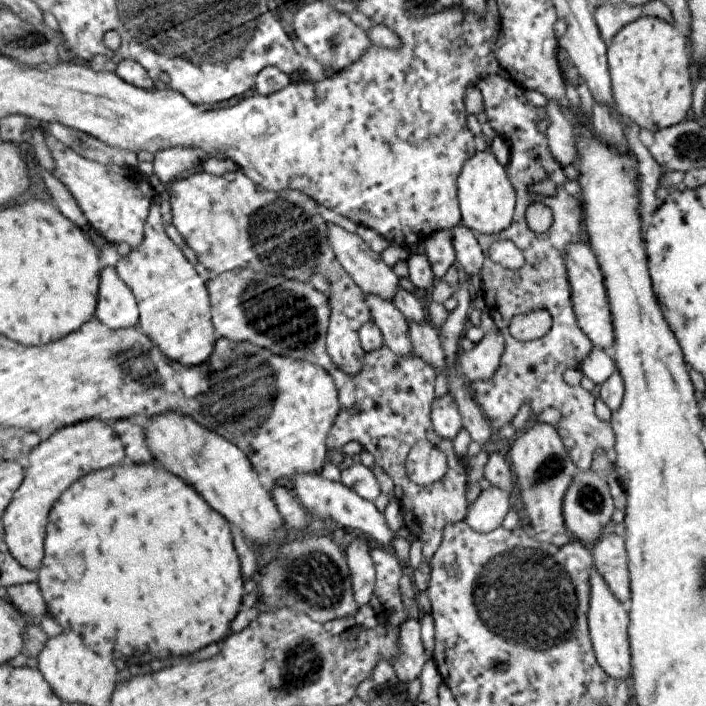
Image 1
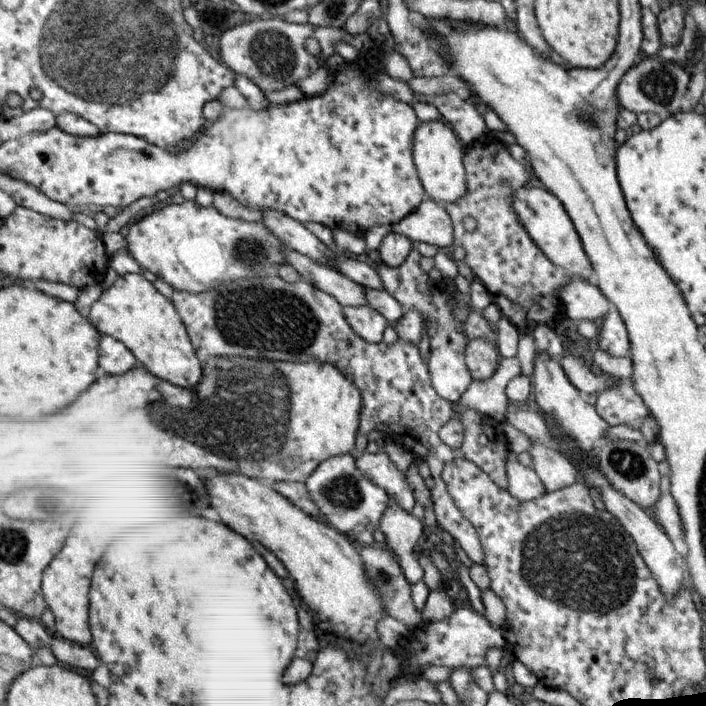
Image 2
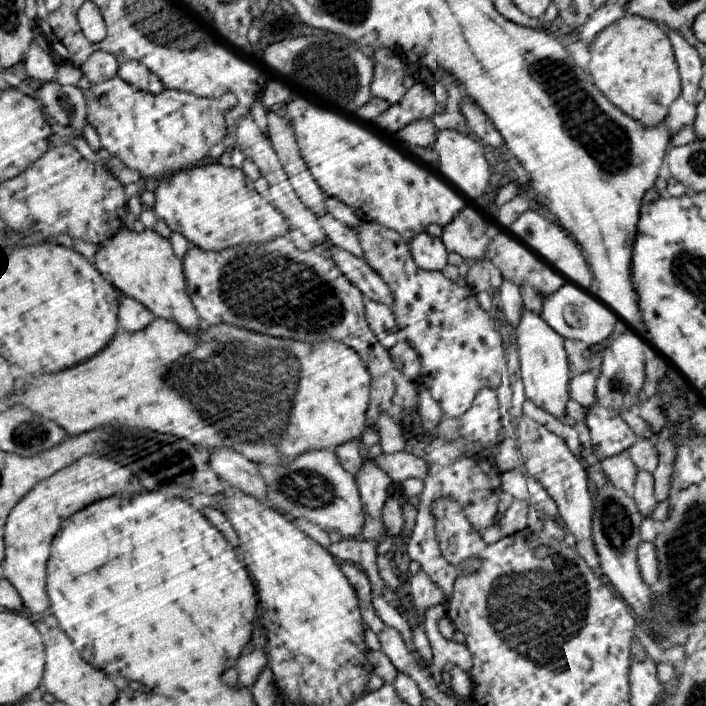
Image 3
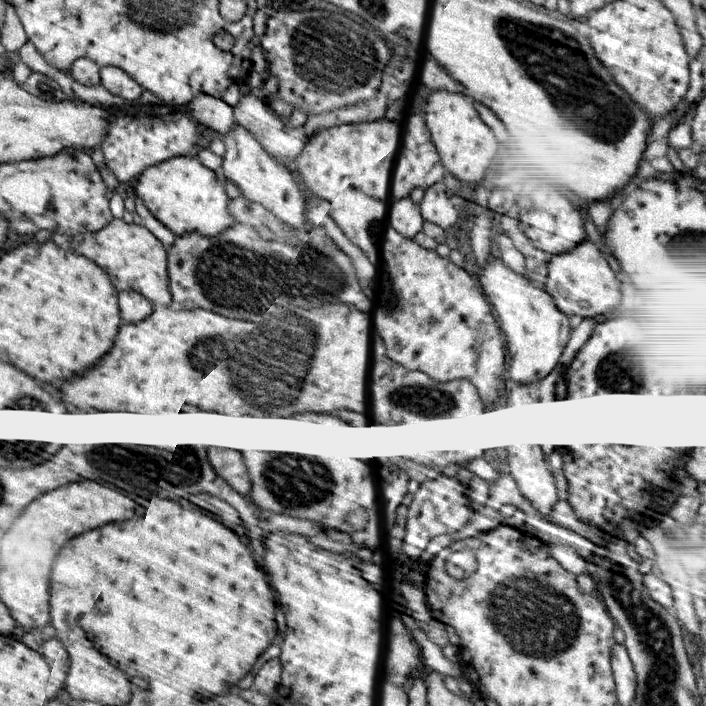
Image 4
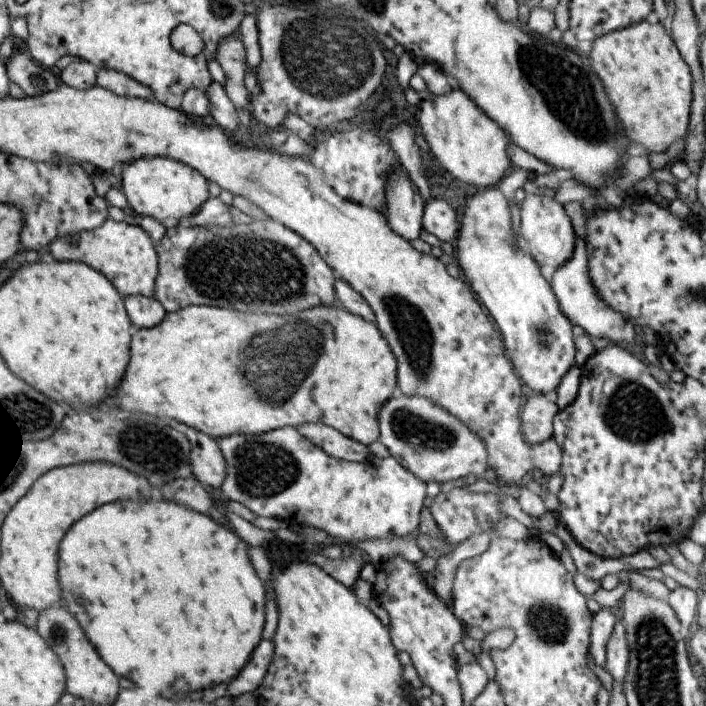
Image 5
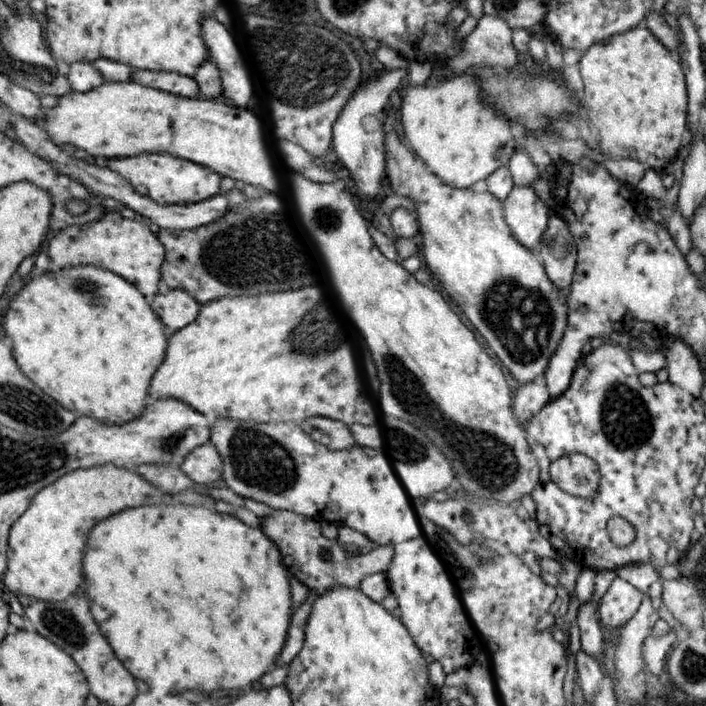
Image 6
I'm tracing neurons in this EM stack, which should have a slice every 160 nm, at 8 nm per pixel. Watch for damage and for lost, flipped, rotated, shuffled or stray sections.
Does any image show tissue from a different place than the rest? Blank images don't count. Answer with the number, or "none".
none

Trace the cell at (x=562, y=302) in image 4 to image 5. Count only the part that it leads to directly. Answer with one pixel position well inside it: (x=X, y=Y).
(x=572, y=283)

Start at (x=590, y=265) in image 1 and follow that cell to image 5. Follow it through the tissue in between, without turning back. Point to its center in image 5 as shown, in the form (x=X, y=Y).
(x=547, y=231)

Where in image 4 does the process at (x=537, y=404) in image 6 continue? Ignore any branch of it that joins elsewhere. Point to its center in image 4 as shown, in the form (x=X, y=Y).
(x=528, y=463)

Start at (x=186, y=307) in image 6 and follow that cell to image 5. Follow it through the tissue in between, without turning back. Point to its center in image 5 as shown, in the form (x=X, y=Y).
(x=146, y=312)

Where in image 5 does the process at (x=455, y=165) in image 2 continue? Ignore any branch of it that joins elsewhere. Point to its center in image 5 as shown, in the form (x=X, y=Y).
(x=473, y=149)

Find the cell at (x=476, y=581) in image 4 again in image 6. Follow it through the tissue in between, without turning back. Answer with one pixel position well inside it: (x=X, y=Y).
(x=529, y=674)

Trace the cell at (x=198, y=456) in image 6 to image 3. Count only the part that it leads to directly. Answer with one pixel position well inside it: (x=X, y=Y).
(x=238, y=471)

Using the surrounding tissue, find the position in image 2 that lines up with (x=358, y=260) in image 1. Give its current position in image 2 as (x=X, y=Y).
(x=339, y=261)

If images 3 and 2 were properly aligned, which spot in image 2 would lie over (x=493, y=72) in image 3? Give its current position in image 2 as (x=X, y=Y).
(x=443, y=49)

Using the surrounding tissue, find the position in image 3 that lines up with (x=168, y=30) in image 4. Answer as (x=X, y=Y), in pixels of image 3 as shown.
(x=182, y=26)

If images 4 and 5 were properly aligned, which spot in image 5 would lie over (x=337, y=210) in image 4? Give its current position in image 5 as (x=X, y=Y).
(x=319, y=227)

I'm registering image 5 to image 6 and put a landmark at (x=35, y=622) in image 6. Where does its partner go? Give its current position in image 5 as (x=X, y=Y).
(x=27, y=625)

